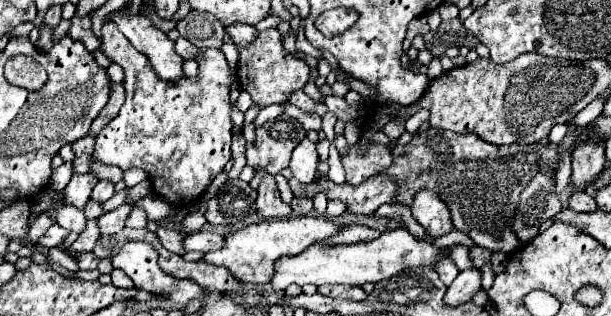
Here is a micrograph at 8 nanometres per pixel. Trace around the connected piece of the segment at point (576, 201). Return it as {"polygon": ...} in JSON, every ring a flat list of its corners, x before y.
{"polygon":[[577,191,577,193,571,193,567,207,573,211,589,213,589,211,595,211,595,199,591,195,587,195,585,191]]}

